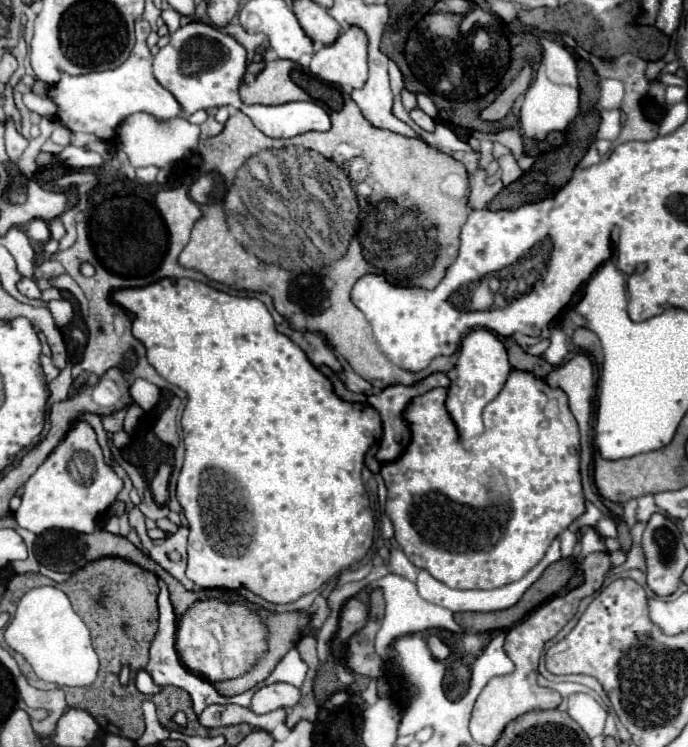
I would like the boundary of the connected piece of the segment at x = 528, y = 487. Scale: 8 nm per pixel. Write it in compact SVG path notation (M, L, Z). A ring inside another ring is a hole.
M524 370L510 372L502 392L482 412L484 434L468 442L462 440L460 430L450 418L444 402L444 388L436 388L428 394L412 398L402 414L404 422L408 422L408 428L412 430L412 442L408 444L408 450L404 450L398 460L380 462L376 458L379 466L366 467L375 474L379 473L388 488L386 516L392 520L396 542L414 566L424 568L416 580L420 596L452 612L504 610L514 606L530 588L530 584L538 580L540 574L528 574L528 570L540 562L550 542L586 512L580 478L580 434L576 418L572 418L572 412L568 410L568 398L564 398L560 390L552 390L546 380Z

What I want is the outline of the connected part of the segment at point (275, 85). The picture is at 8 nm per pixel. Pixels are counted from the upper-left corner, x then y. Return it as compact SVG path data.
M272 60L252 80L248 72L240 86L240 98L244 104L284 104L292 101L309 101L310 96L292 82L290 70L294 62Z

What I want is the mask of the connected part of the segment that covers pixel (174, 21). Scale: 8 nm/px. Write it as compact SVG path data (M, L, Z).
M166 8L166 12L162 10L162 20L166 22L166 26L168 26L170 34L172 34L172 32L176 32L176 30L180 28L180 14L178 14L176 10L170 10L170 8Z

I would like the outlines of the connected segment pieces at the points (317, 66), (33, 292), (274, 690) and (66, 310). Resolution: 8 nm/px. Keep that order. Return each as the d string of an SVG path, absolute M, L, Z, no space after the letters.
M348 26L332 46L320 46L310 72L344 88L362 88L368 78L368 38L360 26Z
M22 278L22 280L20 280L18 290L20 290L20 292L26 296L26 298L42 298L40 288L36 286L36 282L34 282L32 278Z
M278 682L270 686L262 686L254 692L250 708L256 714L268 714L276 708L292 708L300 700L300 690L292 684Z
M50 300L48 308L50 308L58 326L64 326L72 320L72 306L68 300Z

